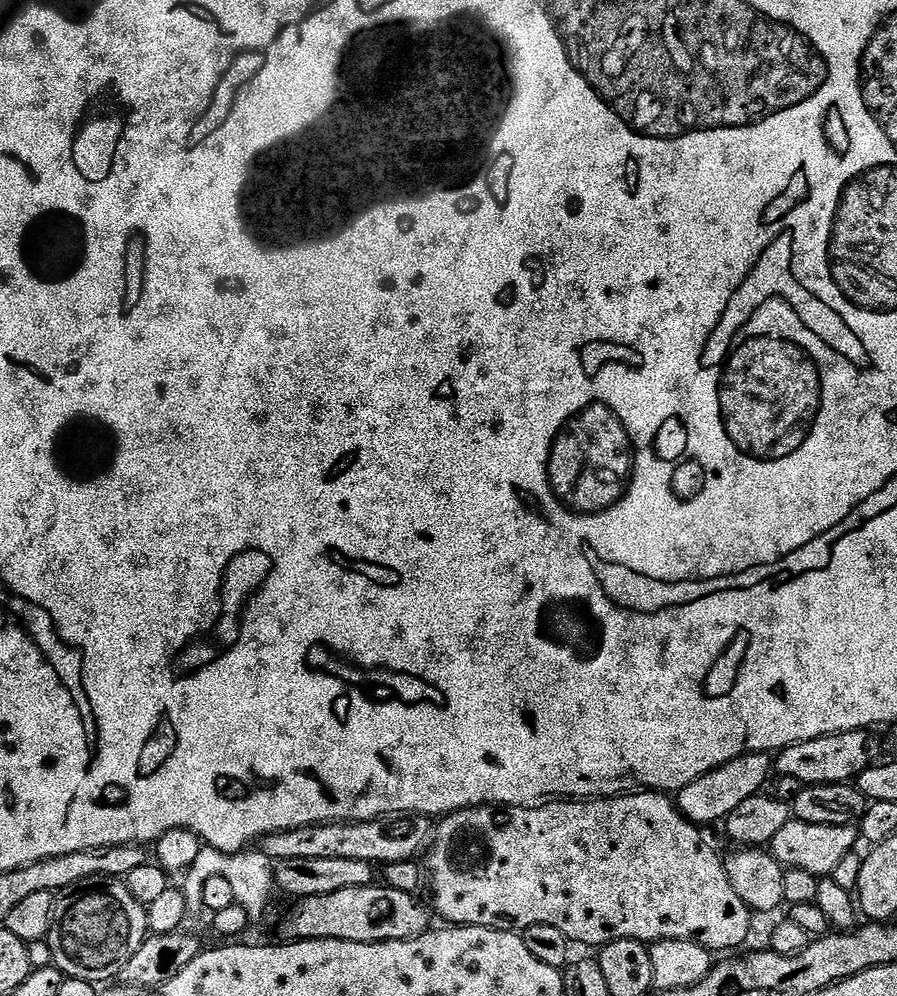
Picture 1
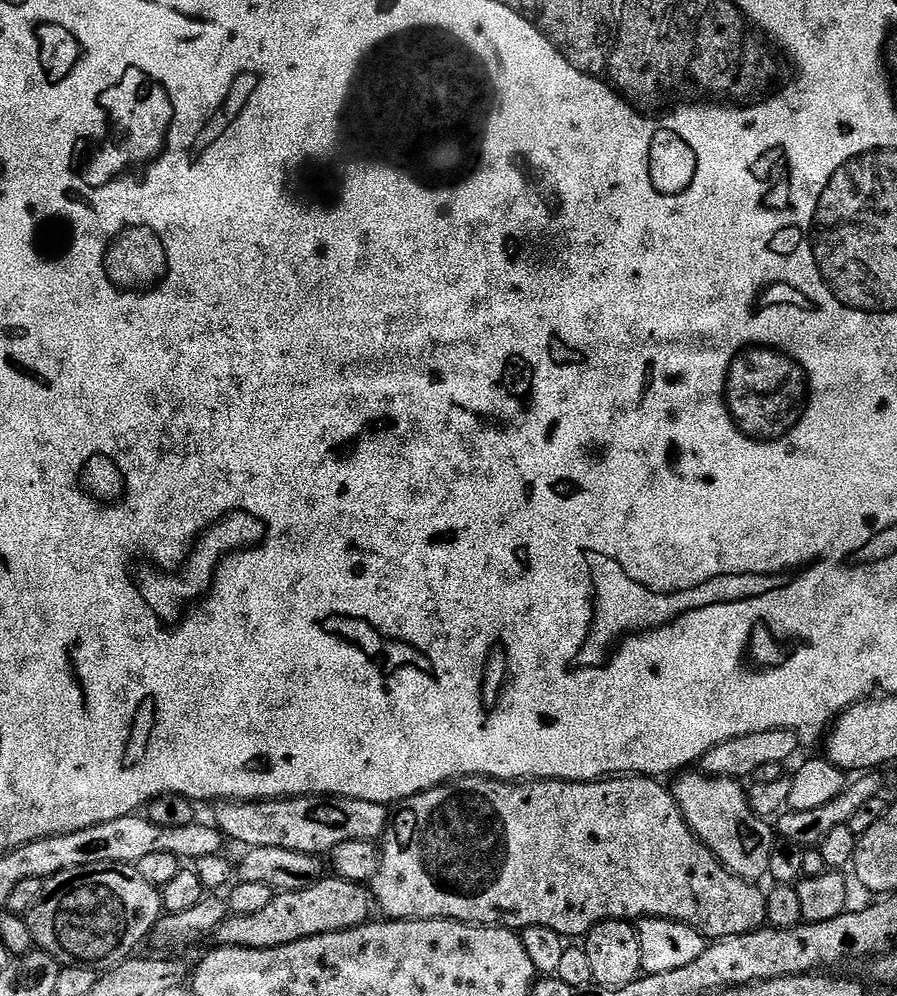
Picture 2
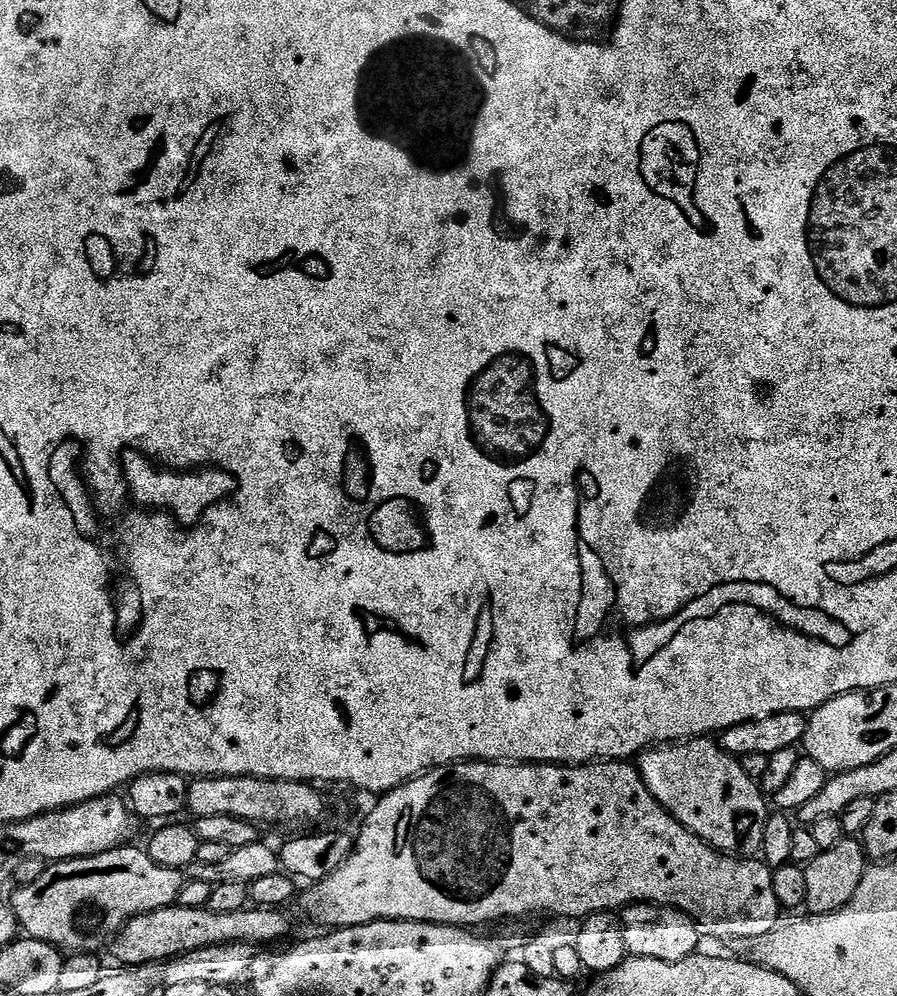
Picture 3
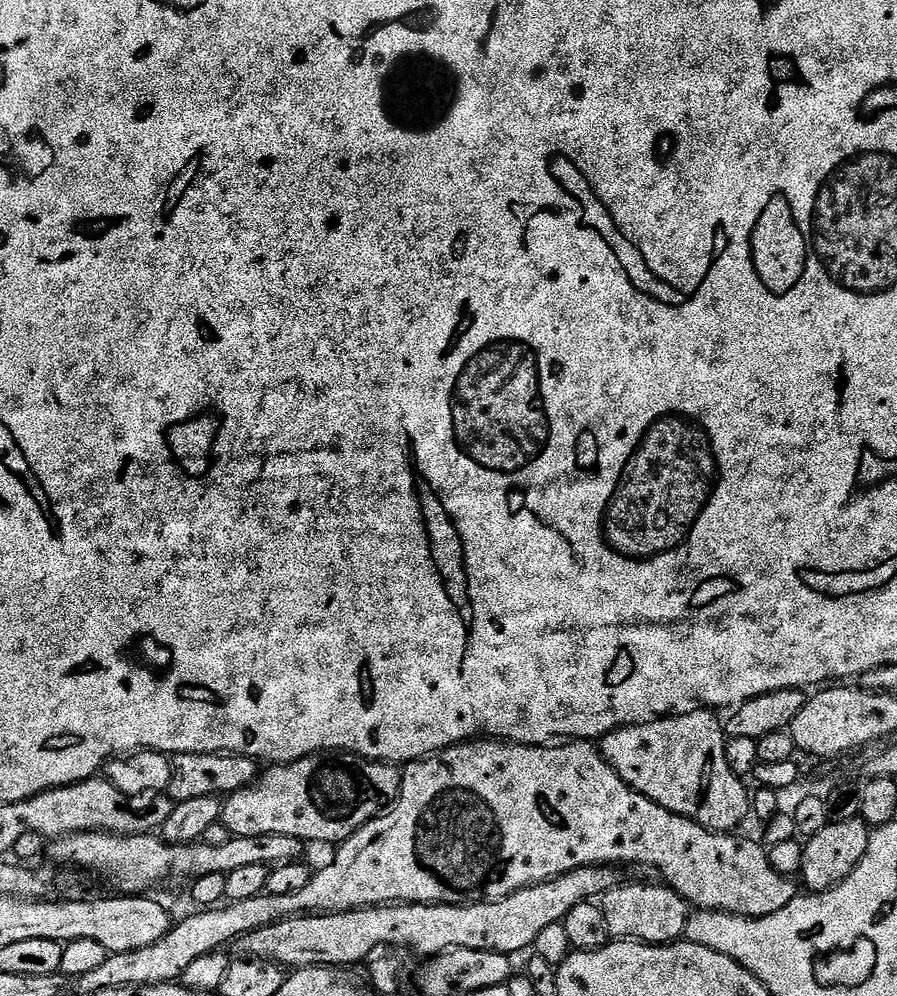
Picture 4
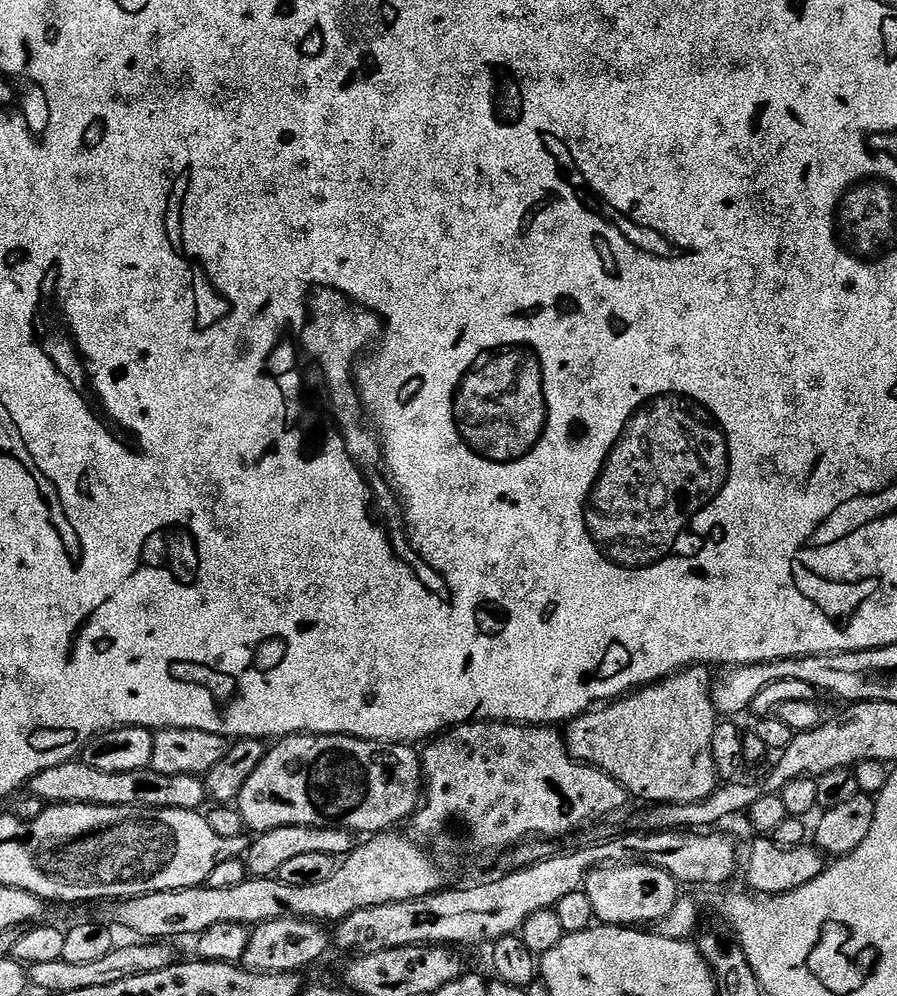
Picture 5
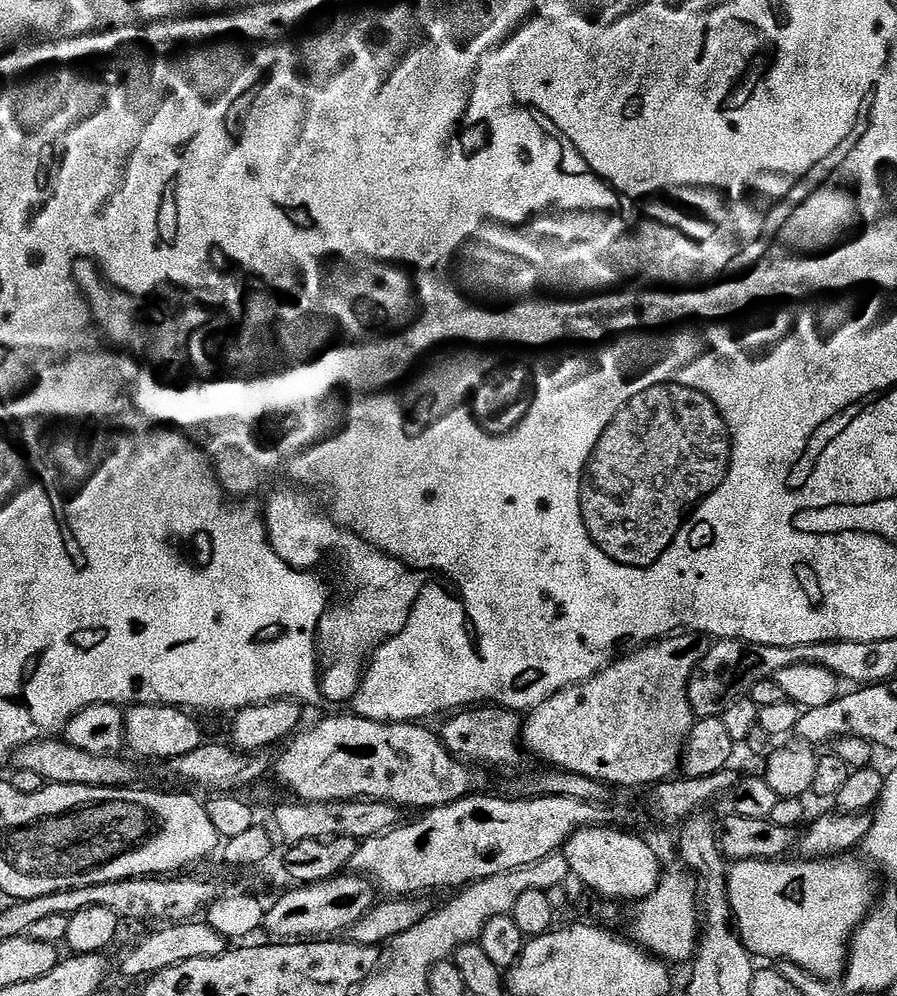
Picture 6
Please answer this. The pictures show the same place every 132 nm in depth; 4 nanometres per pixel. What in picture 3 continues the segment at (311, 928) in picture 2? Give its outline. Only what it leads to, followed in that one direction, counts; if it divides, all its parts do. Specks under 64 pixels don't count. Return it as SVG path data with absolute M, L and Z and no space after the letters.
M173 906L135 916L120 931L111 945L110 952L117 956L124 966L133 964L155 964L184 956L187 952L202 950L206 946L219 944L243 944L251 942L257 946L272 944L280 940L292 928L292 920L287 911L278 908L258 908L249 906L234 910L234 914L218 914L209 908L181 908Z

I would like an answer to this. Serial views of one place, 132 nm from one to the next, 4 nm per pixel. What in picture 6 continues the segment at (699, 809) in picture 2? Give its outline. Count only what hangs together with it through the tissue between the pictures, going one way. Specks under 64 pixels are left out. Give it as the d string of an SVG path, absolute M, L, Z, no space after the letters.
M681 630L673 635L665 636L662 640L657 640L650 644L645 644L627 654L621 655L612 661L604 671L599 672L594 678L586 682L576 684L573 688L563 688L561 692L555 692L550 698L546 698L538 707L531 709L522 720L522 744L525 749L528 748L540 760L545 760L545 765L551 766L556 770L582 774L586 778L595 780L601 786L613 784L616 788L644 788L655 786L663 780L673 779L677 775L678 769L682 764L684 754L684 744L688 740L688 735L692 733L694 723L694 713L690 706L688 697L688 683L702 658L706 658L710 647L709 637L703 634L697 634L687 630Z

